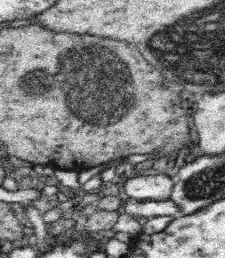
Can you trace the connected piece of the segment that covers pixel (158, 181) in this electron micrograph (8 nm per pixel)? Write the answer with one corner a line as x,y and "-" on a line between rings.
137,175
129,179
124,190
126,195
137,201
154,201
162,203
171,200
172,191
176,187
176,178
168,175
148,175
147,177

